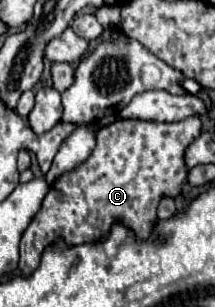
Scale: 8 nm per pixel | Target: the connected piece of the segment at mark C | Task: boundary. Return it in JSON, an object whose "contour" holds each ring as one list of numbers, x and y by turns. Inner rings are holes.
{"contour":[[187,117,175,123,117,119,113,125,101,127,97,131,97,147,89,159,63,173,49,187,39,213,25,229,21,237,21,273,29,277,41,261,41,253,57,243,57,239,63,239,69,247,99,243,111,233,115,223,125,225,139,239,149,239,159,201,163,197,173,197,173,193,181,193,183,179,187,179,183,153,199,133,199,117]]}

